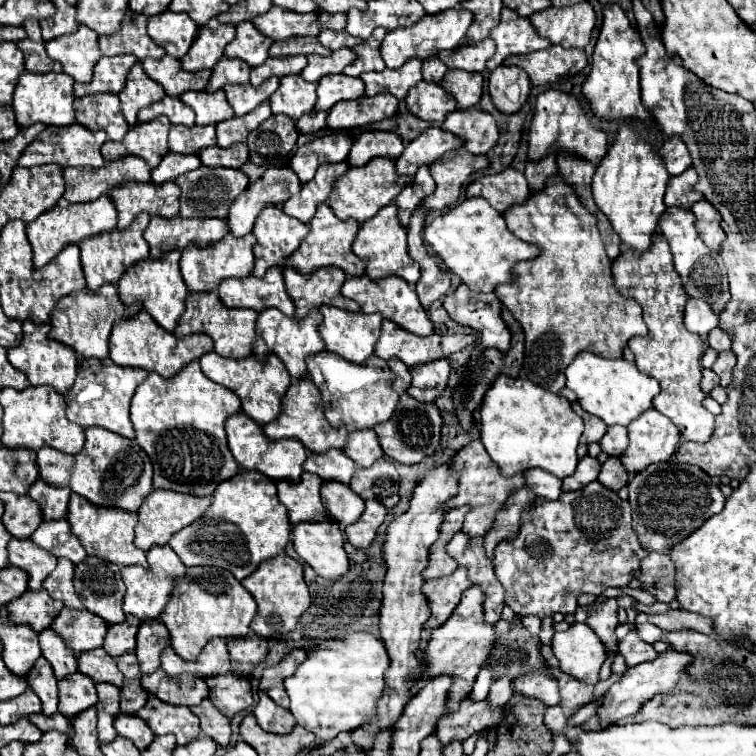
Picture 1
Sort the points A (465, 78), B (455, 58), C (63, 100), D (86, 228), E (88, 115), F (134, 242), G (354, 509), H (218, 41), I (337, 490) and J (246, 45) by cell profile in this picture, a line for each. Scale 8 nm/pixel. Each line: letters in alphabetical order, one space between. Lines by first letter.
A
B
C
D
E
F
G I
H
J

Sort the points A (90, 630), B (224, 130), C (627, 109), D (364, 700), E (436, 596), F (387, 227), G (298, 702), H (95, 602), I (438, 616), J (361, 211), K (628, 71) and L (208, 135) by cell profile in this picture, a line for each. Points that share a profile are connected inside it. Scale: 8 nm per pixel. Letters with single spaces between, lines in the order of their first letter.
A
B
C K
D G
E I
F
H
J
L

